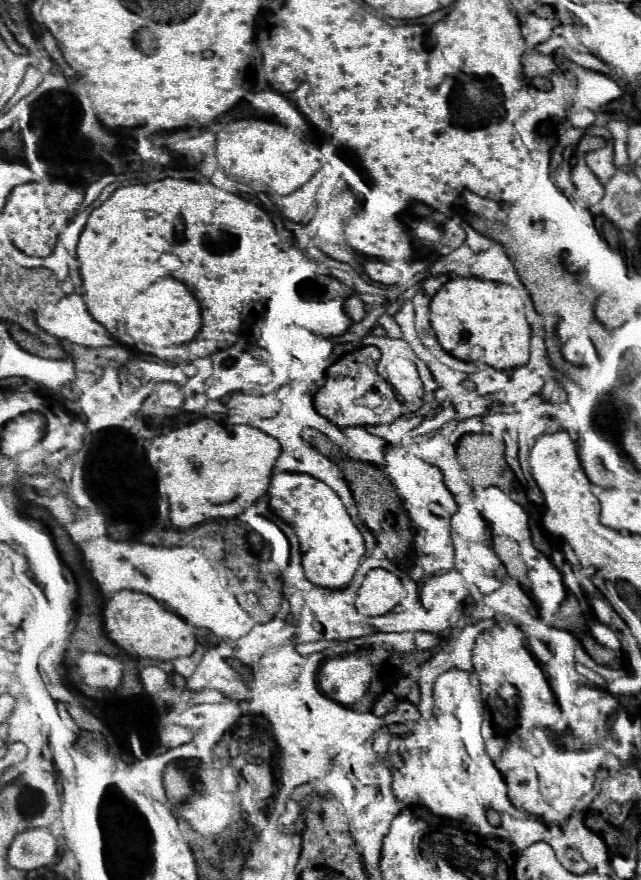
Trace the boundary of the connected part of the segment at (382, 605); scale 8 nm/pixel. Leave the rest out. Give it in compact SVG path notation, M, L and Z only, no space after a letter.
M370 569L356 597L356 607L360 615L384 615L392 611L404 595L406 591L394 573L386 569Z

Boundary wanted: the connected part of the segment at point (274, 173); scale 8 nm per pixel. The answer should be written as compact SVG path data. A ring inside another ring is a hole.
M236 119L224 123L216 133L216 159L228 173L260 181L280 195L300 189L322 167L318 145L302 139L282 123L268 119Z

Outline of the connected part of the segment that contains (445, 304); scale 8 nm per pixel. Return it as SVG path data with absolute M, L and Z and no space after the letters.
M456 277L450 279L442 285L442 289L434 295L430 303L430 323L434 327L434 333L440 341L440 345L452 353L458 359L468 361L470 357L470 347L480 345L484 349L482 363L492 365L496 369L506 369L506 367L518 367L528 361L528 343L530 343L530 325L526 321L524 313L524 303L518 295L518 291L506 283L496 283L496 281L486 281L480 277Z

